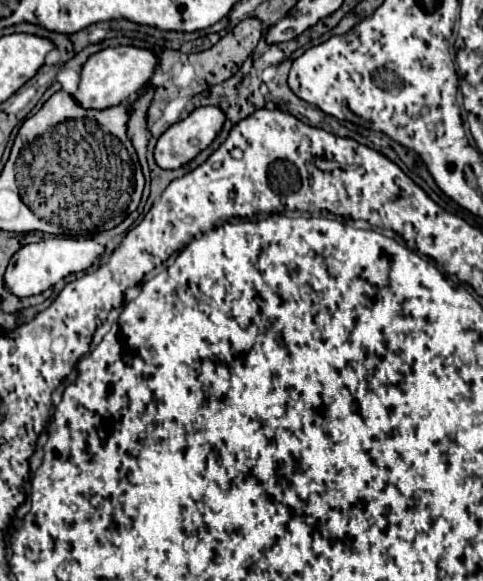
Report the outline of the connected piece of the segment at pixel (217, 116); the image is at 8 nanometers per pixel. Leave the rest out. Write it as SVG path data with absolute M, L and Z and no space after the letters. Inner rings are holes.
M204 106L204 108L196 108L194 112L190 112L184 120L178 120L176 124L172 124L156 142L154 148L154 160L160 168L164 170L174 170L184 166L186 162L190 162L192 158L196 158L204 148L210 146L210 142L216 138L216 134L220 132L224 124L224 112L218 106Z

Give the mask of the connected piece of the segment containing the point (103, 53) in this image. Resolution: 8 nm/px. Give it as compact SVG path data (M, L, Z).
M116 46L116 48L100 50L84 62L80 72L80 84L78 90L72 94L72 98L74 102L78 102L78 106L96 108L96 110L130 102L130 98L136 96L136 90L150 80L156 66L158 66L158 58L144 48Z

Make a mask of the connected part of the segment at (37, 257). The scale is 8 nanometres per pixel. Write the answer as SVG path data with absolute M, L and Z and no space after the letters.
M44 236L40 242L32 242L22 246L14 258L10 258L10 266L6 268L4 282L6 290L10 290L18 298L36 296L72 272L82 272L90 268L98 256L104 252L104 246L94 242L91 237L83 236Z

